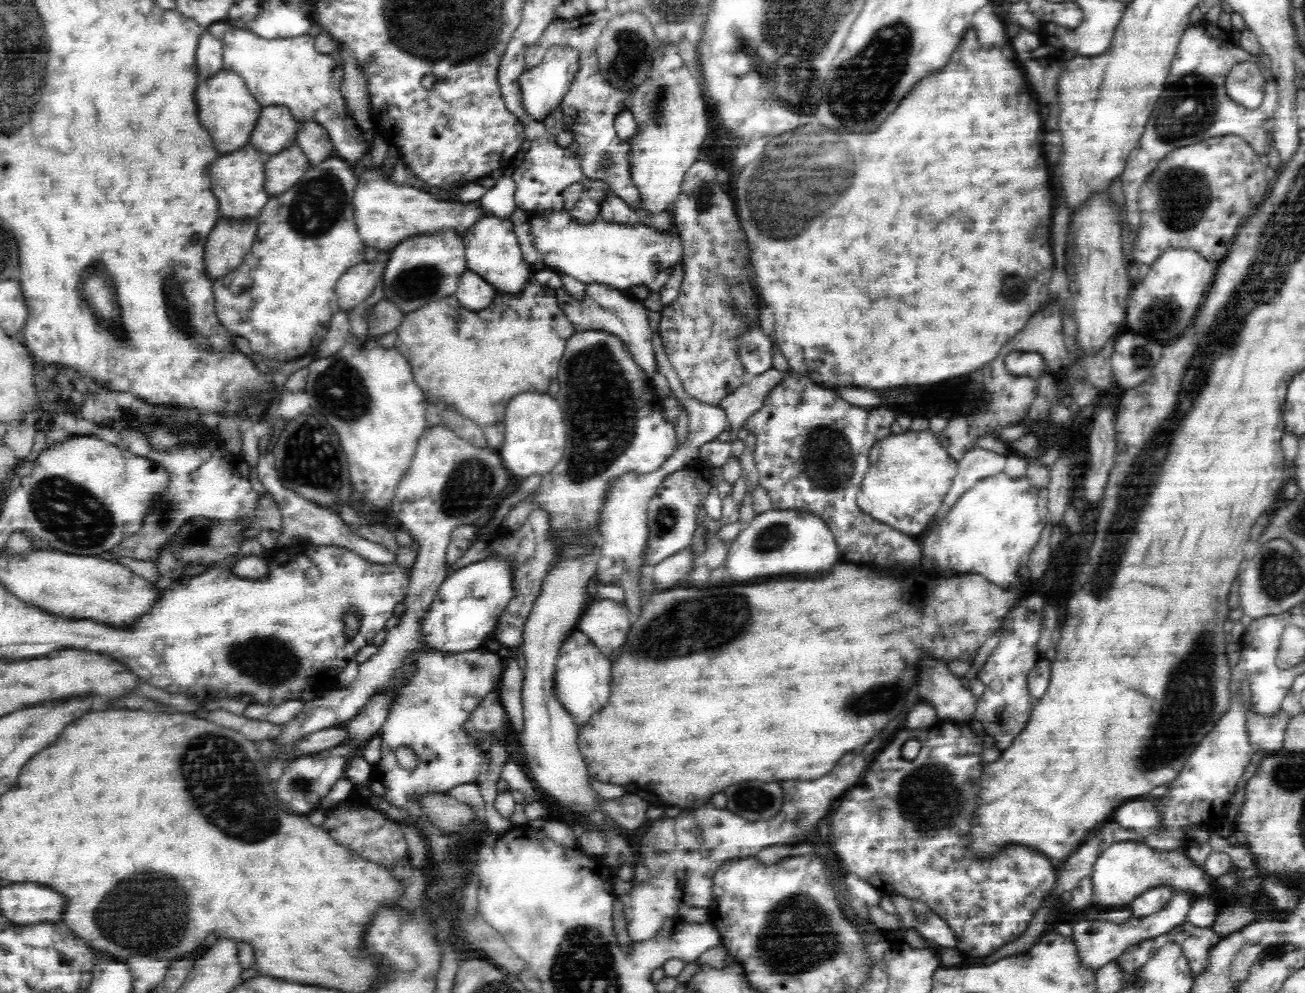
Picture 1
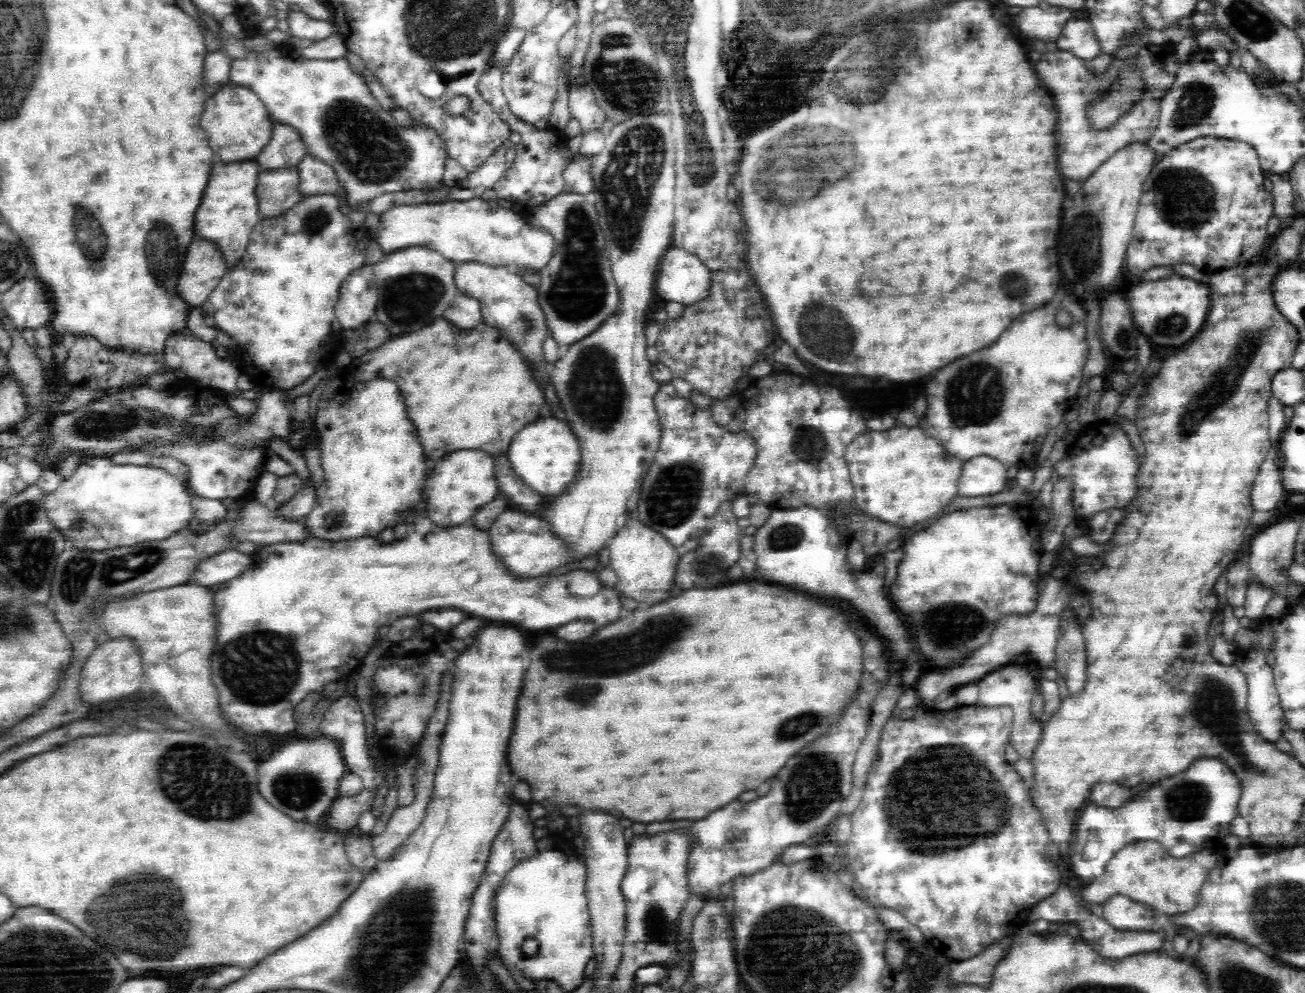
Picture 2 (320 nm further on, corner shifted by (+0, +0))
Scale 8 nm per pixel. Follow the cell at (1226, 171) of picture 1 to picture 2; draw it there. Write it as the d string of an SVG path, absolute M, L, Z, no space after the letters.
M1201 137L1173 148L1155 166L1140 196L1132 238L1126 248L1124 266L1131 280L1143 280L1143 274L1156 266L1174 264L1190 264L1214 274L1236 268L1261 252L1266 244L1268 220L1274 216L1274 199L1264 188L1263 168L1254 147L1237 140Z

